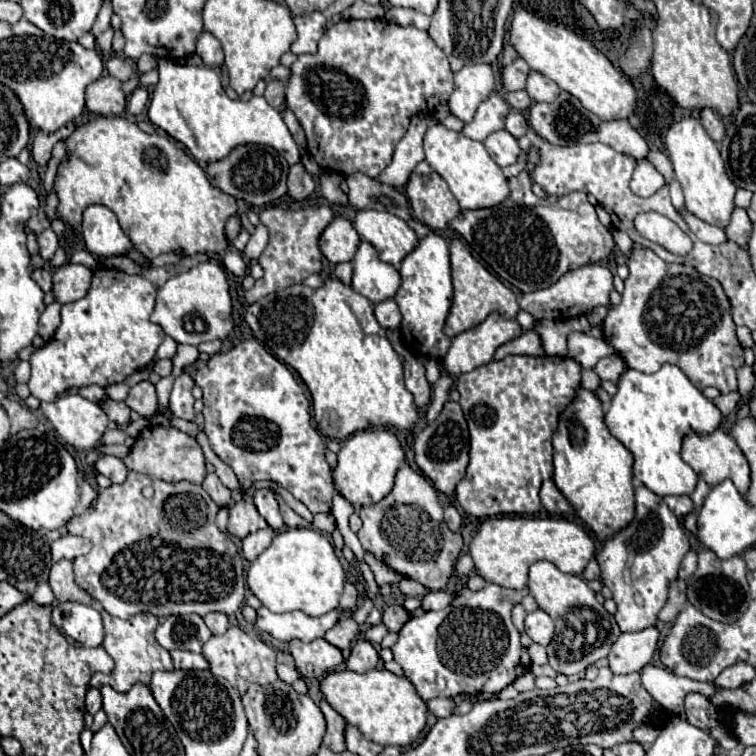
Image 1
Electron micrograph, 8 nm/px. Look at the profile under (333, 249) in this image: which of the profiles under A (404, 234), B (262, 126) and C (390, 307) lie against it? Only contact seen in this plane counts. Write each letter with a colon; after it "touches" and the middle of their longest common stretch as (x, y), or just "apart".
A: touches (356, 230)
B: apart
C: apart

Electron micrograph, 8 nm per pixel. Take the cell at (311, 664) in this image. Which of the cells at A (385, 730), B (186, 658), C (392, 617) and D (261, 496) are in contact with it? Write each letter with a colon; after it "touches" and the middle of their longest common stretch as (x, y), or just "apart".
A: touches (328, 672)
B: apart
C: apart
D: apart

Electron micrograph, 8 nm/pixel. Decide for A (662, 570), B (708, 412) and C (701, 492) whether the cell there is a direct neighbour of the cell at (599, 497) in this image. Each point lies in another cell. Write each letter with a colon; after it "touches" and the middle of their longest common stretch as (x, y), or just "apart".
A: touches (632, 519)
B: touches (620, 442)
C: apart

